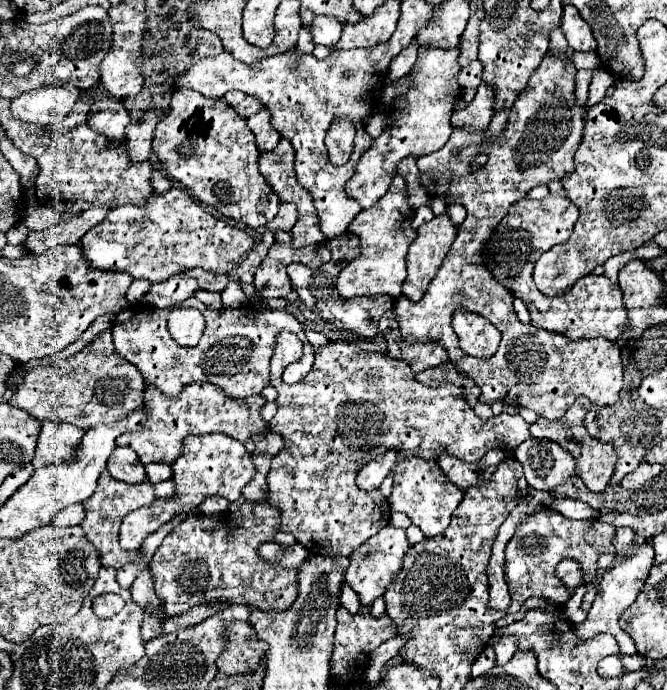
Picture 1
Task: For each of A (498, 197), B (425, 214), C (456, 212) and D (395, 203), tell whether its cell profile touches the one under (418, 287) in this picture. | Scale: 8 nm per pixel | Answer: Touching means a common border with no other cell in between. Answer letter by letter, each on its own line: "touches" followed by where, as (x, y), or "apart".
A: touches (435, 273)
B: touches (425, 222)
C: touches (451, 219)
D: touches (405, 262)

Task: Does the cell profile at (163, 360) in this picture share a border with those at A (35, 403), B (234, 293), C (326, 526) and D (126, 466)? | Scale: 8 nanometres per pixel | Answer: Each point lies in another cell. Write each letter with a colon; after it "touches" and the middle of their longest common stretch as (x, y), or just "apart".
A: touches (125, 359)
B: touches (235, 308)
C: touches (270, 377)
D: apart

